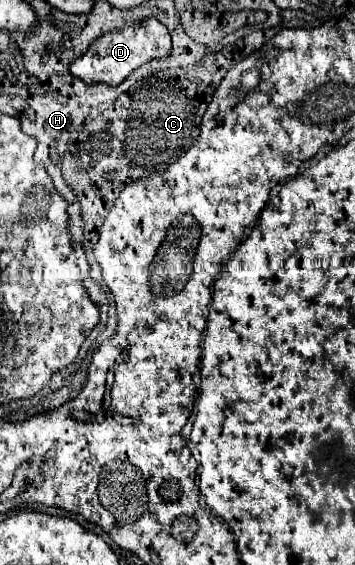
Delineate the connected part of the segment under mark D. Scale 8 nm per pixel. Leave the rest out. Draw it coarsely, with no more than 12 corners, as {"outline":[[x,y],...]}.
{"outline":[[159,20],[109,32],[71,64],[85,84],[119,86],[171,54]]}

